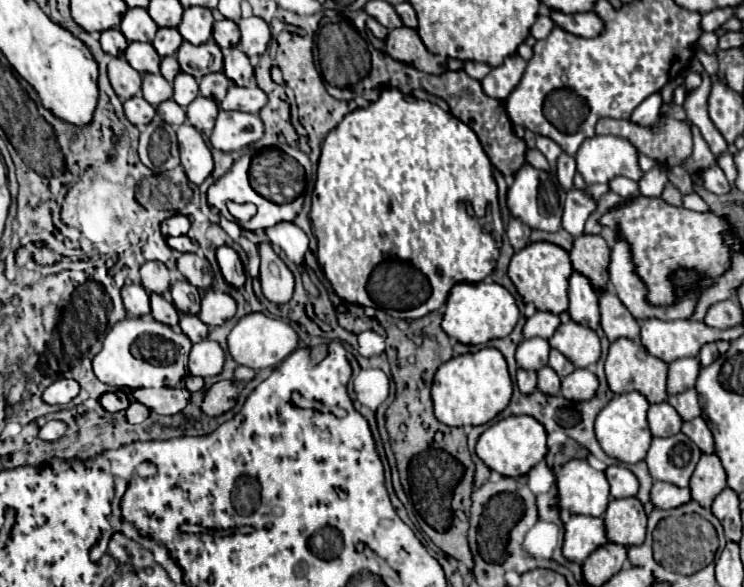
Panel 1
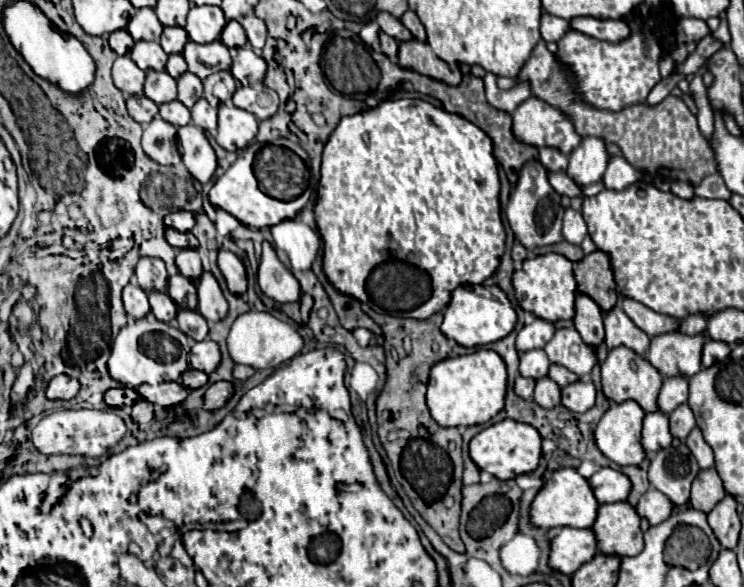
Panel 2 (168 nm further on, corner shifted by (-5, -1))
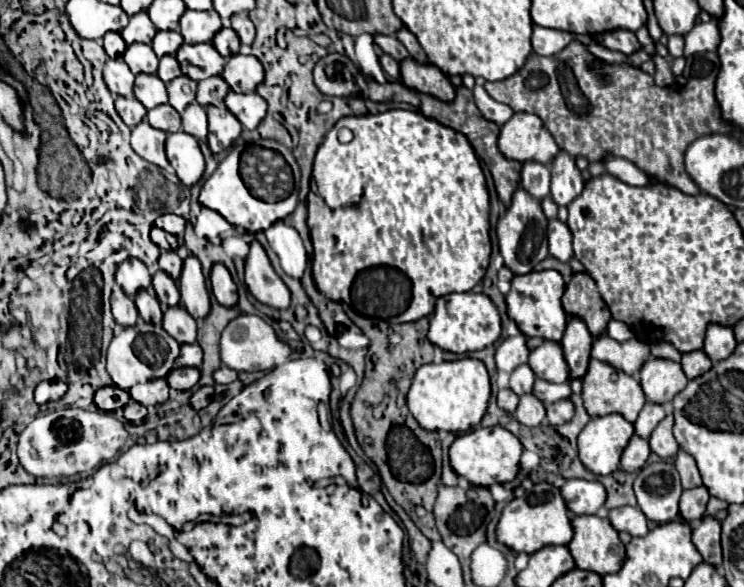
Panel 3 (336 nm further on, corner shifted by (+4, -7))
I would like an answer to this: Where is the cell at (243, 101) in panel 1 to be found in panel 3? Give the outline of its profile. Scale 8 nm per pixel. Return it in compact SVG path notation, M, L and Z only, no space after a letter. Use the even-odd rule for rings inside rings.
M231 90L225 96L223 105L227 106L237 116L237 120L247 130L255 130L259 126L259 122L265 118L265 112L267 112L267 102L257 92L237 94L237 92Z

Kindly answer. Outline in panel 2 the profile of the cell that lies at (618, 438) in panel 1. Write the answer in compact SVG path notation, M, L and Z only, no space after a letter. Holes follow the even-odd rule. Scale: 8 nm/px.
M612 402L594 430L598 450L618 466L640 464L646 458L640 444L642 420L644 410L636 402Z

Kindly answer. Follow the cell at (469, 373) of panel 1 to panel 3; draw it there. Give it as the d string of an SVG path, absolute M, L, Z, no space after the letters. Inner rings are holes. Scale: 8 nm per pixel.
M461 358L441 364L431 362L415 372L413 384L407 394L407 408L413 414L413 418L419 422L419 426L425 430L467 432L483 420L487 412L489 396L491 396L489 374L481 360Z

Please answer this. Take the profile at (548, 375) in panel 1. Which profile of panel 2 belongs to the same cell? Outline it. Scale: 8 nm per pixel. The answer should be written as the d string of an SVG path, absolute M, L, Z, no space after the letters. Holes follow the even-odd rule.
M542 378L534 388L534 402L542 408L554 408L560 404L560 388L550 378Z

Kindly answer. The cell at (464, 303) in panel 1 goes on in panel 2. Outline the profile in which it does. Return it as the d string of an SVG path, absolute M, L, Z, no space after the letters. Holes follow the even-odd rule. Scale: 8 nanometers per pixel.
M458 286L452 292L452 300L444 310L444 322L440 326L442 334L450 340L456 340L460 346L474 348L492 344L512 332L516 324L516 312L508 296L498 286Z

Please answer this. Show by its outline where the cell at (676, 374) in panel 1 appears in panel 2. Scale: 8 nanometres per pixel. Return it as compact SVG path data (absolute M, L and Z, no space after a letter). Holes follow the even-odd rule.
M664 378L662 390L658 394L658 412L670 414L674 408L688 400L688 380L686 378Z

